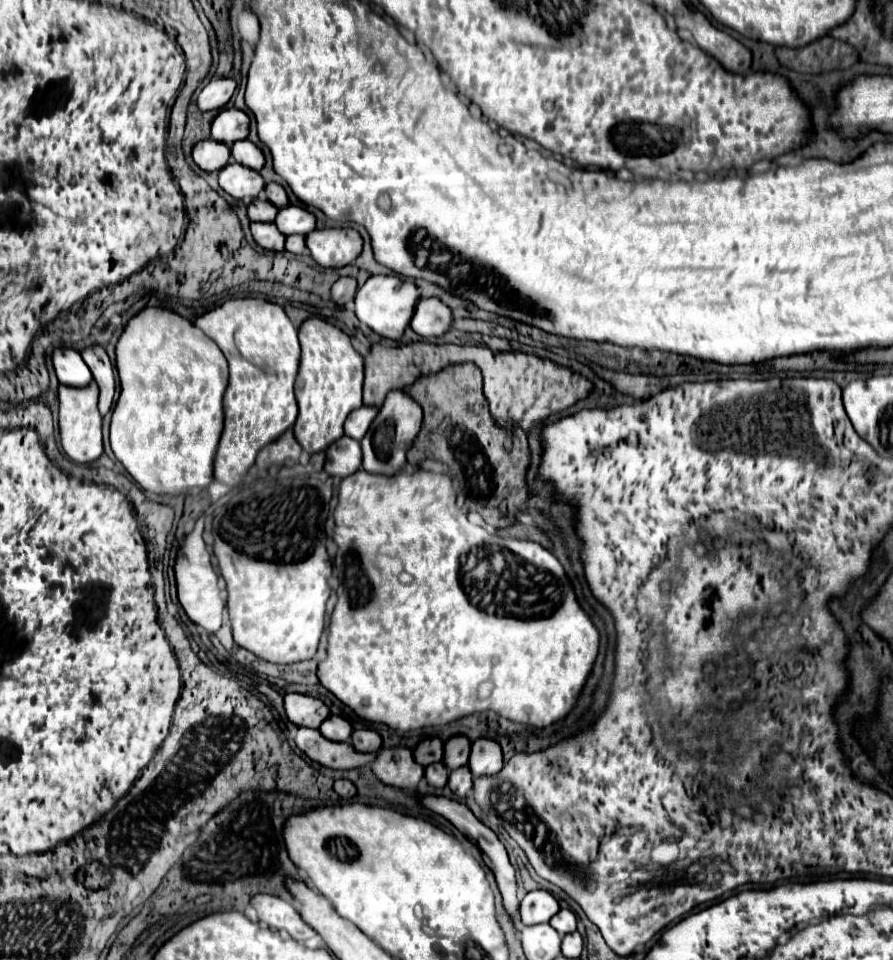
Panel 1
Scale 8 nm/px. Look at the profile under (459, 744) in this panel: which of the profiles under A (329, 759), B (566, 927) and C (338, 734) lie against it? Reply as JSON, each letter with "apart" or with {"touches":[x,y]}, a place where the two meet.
{"A":"apart","B":"apart","C":"apart"}

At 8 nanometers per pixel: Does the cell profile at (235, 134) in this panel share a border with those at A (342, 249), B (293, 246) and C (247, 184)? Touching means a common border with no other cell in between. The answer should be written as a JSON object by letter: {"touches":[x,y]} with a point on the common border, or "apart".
{"A":"apart","B":"apart","C":"apart"}

